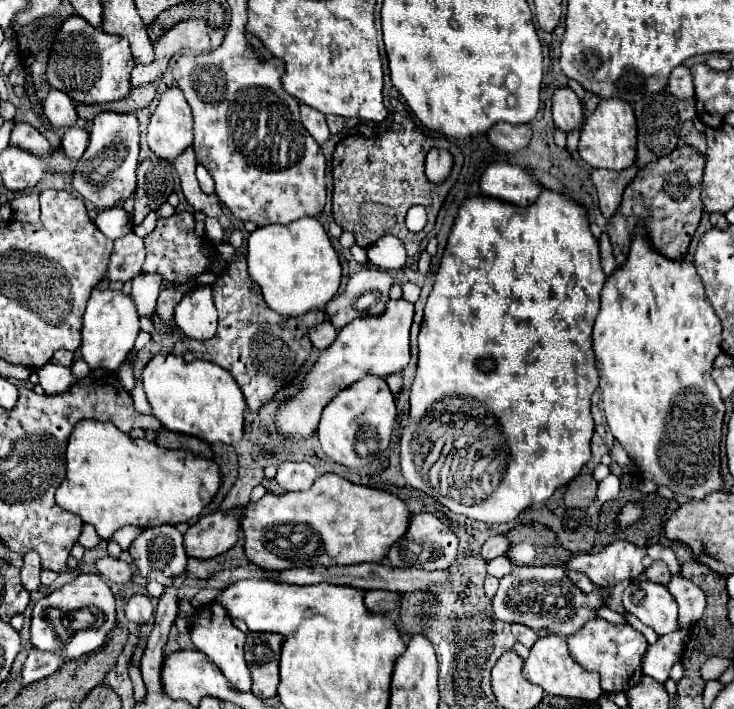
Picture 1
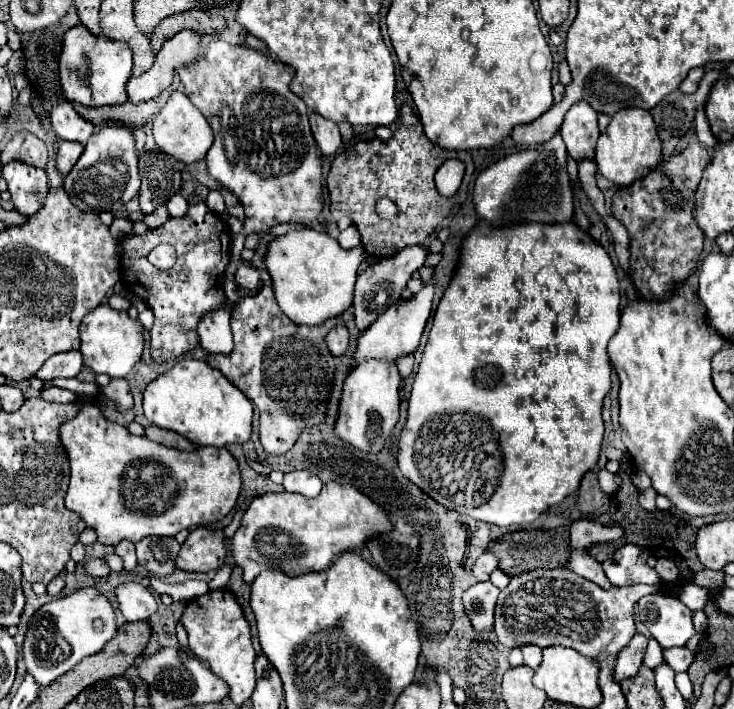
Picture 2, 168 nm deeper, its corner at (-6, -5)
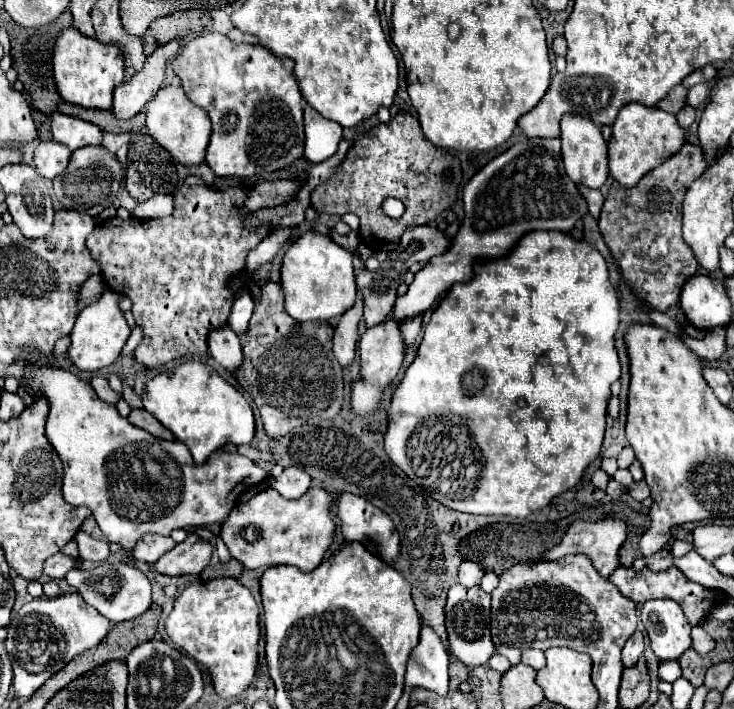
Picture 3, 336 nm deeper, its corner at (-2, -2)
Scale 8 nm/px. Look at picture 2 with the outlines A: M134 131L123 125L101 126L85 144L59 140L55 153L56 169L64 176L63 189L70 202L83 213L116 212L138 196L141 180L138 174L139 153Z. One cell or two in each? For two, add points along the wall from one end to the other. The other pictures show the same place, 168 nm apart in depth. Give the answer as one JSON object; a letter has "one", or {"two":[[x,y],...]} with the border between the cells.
{"A":{"two":[[84,144],[77,161],[64,176]]}}

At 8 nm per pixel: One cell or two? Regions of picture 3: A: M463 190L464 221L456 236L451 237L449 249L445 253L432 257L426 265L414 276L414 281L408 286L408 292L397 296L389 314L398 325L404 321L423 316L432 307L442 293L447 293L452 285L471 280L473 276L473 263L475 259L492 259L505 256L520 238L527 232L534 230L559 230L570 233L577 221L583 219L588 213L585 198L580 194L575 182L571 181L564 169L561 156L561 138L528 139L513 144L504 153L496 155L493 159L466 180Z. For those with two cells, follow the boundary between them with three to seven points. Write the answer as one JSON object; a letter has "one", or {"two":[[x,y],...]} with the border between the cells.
{"A":"one"}

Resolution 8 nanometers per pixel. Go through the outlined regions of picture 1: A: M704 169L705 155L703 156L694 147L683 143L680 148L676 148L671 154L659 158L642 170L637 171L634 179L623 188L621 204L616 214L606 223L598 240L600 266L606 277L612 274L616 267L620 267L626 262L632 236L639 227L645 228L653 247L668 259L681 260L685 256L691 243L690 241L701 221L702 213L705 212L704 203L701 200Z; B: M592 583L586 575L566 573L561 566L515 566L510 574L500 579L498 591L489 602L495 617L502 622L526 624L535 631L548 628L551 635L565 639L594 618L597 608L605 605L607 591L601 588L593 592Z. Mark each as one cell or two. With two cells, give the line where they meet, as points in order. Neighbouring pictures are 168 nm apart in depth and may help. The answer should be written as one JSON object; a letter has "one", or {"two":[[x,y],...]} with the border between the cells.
{"A":{"two":[[604,229],[611,243],[614,261],[617,266]]},"B":{"two":[[567,573],[569,580],[583,593],[592,592]]}}

